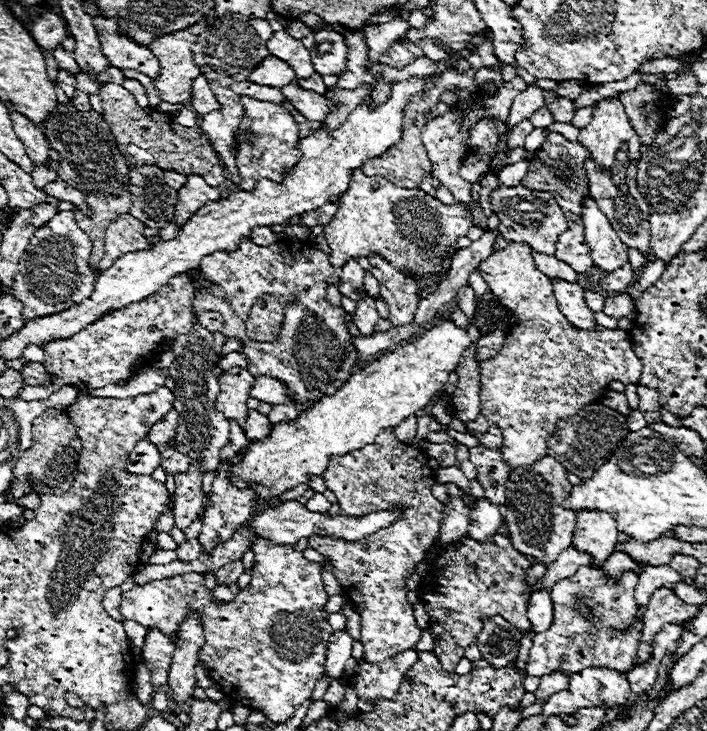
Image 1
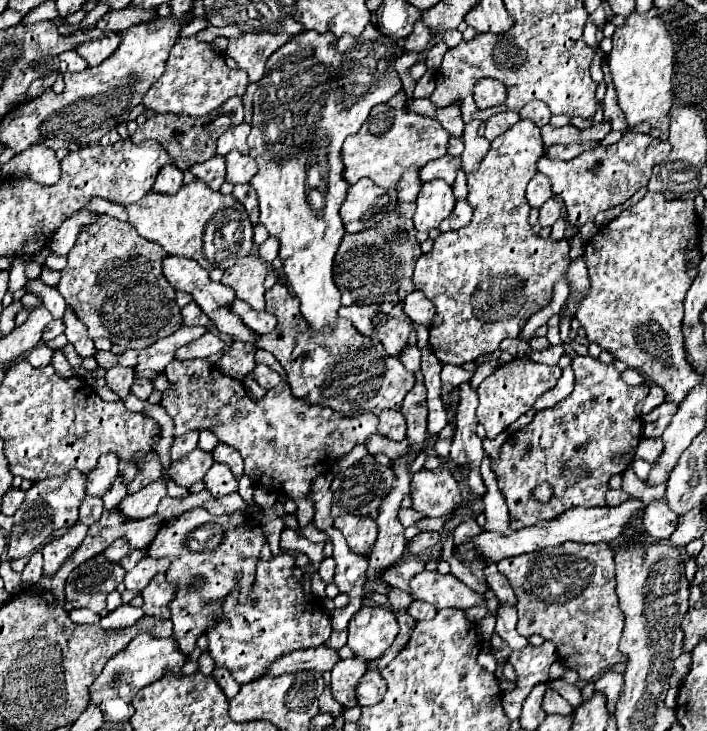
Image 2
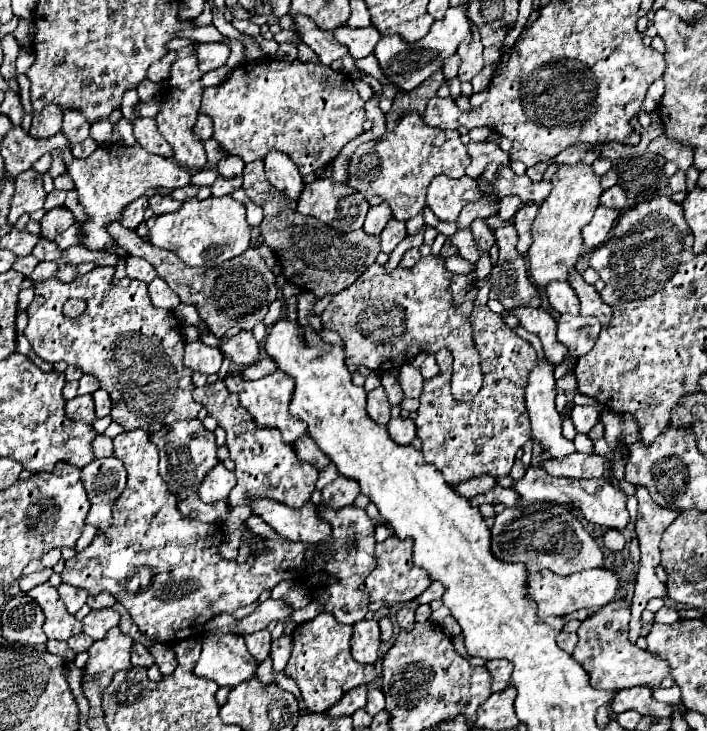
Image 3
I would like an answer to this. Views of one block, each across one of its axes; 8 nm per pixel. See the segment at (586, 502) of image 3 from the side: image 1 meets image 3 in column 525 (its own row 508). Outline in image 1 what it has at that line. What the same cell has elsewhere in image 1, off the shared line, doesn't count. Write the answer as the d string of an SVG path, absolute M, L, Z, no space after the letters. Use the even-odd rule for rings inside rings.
M486 498L476 500L476 508L470 512L468 536L472 536L476 542L486 542L498 532L502 524L504 524L504 518L502 518L500 506L492 504Z

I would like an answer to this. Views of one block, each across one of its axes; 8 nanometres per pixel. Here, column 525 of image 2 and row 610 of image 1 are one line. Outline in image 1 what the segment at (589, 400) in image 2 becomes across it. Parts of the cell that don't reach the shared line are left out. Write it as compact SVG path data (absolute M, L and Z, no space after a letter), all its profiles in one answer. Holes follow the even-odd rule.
M500 530L488 544L476 544L470 536L460 538L458 542L448 544L432 562L430 570L424 574L424 580L420 584L420 596L422 602L428 610L430 616L430 630L434 636L434 650L440 664L444 664L444 670L454 670L456 664L464 658L464 650L476 640L476 634L482 630L484 622L496 614L506 618L510 624L516 624L520 632L530 630L530 620L526 618L526 608L528 608L528 584L526 584L526 570L528 570L528 560L524 554L520 554L514 546L512 540Z

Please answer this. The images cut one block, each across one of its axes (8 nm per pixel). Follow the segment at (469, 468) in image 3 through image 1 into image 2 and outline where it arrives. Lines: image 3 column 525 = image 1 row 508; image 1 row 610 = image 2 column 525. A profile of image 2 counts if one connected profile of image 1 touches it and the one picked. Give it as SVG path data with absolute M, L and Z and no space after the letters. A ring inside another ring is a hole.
M514 358L512 362L500 366L492 376L488 376L478 386L480 406L476 410L478 422L486 428L488 438L496 438L500 432L504 432L512 422L516 422L522 414L526 414L534 402L548 390L552 390L562 376L560 366L546 366L532 362L530 358Z

